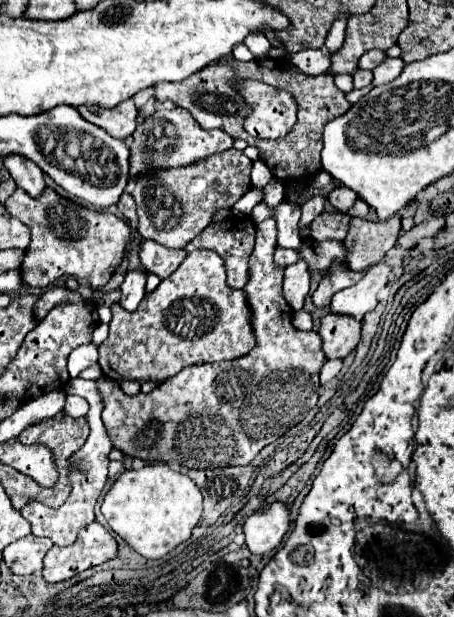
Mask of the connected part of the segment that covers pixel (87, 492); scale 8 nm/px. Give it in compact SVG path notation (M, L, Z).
M72 378L68 384L66 384L66 392L68 394L78 394L82 398L88 400L90 404L90 410L86 414L88 422L90 422L90 436L86 440L86 444L76 450L70 458L68 458L68 478L70 478L70 486L72 486L72 492L68 496L68 500L60 506L60 508L50 508L38 500L28 500L28 504L20 510L20 514L32 524L32 534L36 536L46 536L50 538L56 546L68 546L76 540L80 528L84 528L84 524L90 524L94 522L94 506L96 506L96 500L106 484L106 478L108 478L108 454L112 450L112 442L104 430L104 424L102 424L102 418L100 418L100 412L102 412L102 400L100 400L100 394L98 394L98 388L96 388L96 382L92 380L84 380L84 378Z

